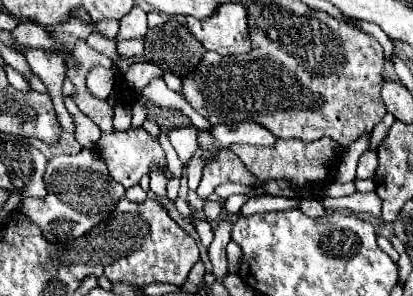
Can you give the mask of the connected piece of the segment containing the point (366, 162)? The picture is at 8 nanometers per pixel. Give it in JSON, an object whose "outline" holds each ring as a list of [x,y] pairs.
{"outline":[[[365,152],[359,158],[359,166],[357,166],[355,178],[373,178],[375,170],[377,170],[377,154],[375,152]]]}

